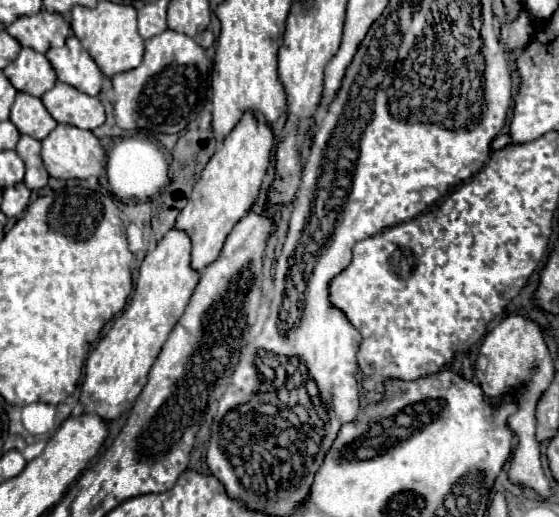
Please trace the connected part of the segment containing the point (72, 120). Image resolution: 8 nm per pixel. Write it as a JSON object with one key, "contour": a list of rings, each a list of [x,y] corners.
{"contour":[[[56,82],[56,86],[42,96],[42,102],[60,124],[72,124],[82,130],[94,130],[104,124],[102,102],[64,82]]]}

